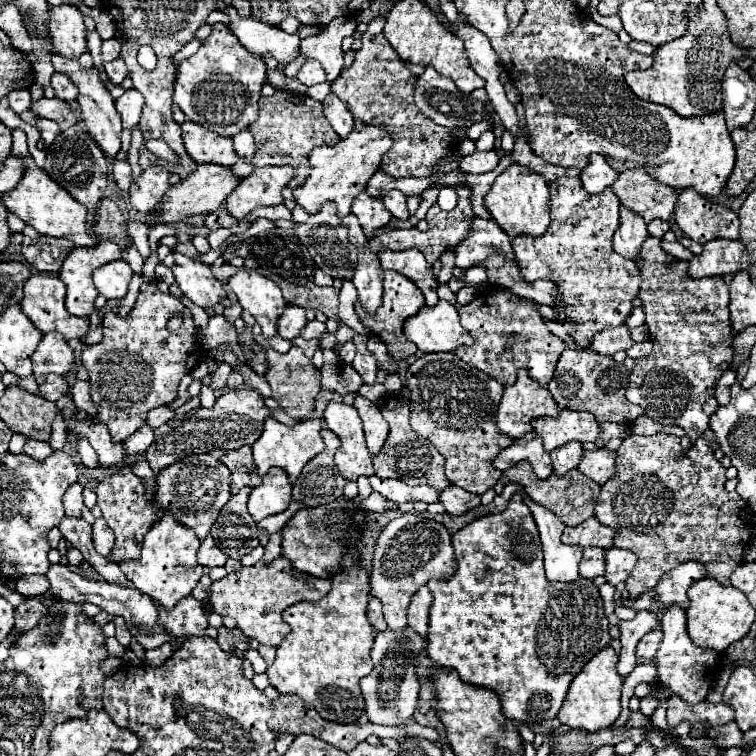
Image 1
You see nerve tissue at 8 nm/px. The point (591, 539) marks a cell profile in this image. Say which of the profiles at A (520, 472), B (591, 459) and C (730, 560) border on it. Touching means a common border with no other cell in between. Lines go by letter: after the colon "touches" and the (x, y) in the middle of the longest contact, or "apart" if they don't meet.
A: touches (581, 522)
B: apart
C: touches (608, 526)

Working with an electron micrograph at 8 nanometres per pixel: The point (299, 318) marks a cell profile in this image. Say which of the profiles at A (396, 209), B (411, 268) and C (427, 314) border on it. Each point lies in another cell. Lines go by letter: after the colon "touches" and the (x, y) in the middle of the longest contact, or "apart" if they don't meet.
A: apart
B: apart
C: apart

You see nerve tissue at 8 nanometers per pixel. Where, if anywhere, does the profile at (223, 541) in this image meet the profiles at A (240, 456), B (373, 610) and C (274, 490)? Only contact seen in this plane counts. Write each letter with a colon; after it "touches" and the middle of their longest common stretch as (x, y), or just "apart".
A: touches (241, 487)
B: apart
C: touches (247, 508)

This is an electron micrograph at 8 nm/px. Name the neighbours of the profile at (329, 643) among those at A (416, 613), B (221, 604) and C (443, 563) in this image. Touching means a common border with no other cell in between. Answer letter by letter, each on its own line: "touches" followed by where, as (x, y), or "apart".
A: apart
B: touches (296, 603)
C: touches (368, 585)

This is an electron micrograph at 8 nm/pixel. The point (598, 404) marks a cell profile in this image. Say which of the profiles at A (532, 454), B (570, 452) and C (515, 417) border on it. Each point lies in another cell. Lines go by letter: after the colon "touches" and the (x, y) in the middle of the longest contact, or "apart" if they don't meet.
A: apart
B: apart
C: touches (553, 398)

